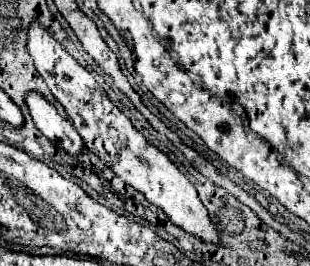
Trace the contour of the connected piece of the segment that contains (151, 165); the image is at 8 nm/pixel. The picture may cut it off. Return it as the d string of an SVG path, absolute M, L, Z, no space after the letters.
M38 22L30 26L28 52L34 58L36 70L48 84L50 92L64 106L86 148L94 152L120 180L142 192L150 204L162 208L162 212L172 220L172 224L182 228L186 234L200 238L202 242L220 246L220 232L212 224L210 214L198 198L198 192L192 182L176 168L176 164L162 150L150 144L132 126L130 118L110 102L104 88L92 78L92 74L84 70L42 26L38 26Z

